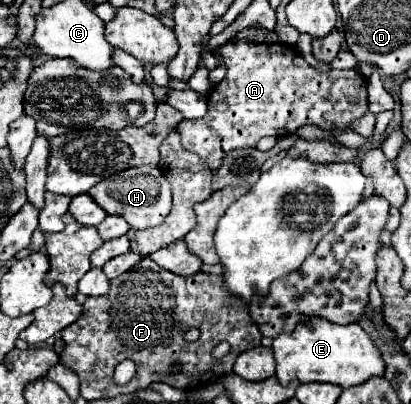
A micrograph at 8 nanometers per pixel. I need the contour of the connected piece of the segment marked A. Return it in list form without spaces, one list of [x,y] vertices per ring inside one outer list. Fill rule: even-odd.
[[[233,39],[217,47],[219,57],[227,67],[225,79],[213,87],[209,95],[209,111],[203,119],[181,121],[175,129],[181,135],[181,143],[187,151],[197,153],[213,171],[219,169],[221,159],[239,147],[255,147],[259,139],[273,135],[285,137],[303,125],[317,125],[325,131],[345,131],[347,125],[367,113],[367,79],[349,71],[319,71],[311,67],[295,47],[281,43],[249,43],[245,39]]]

